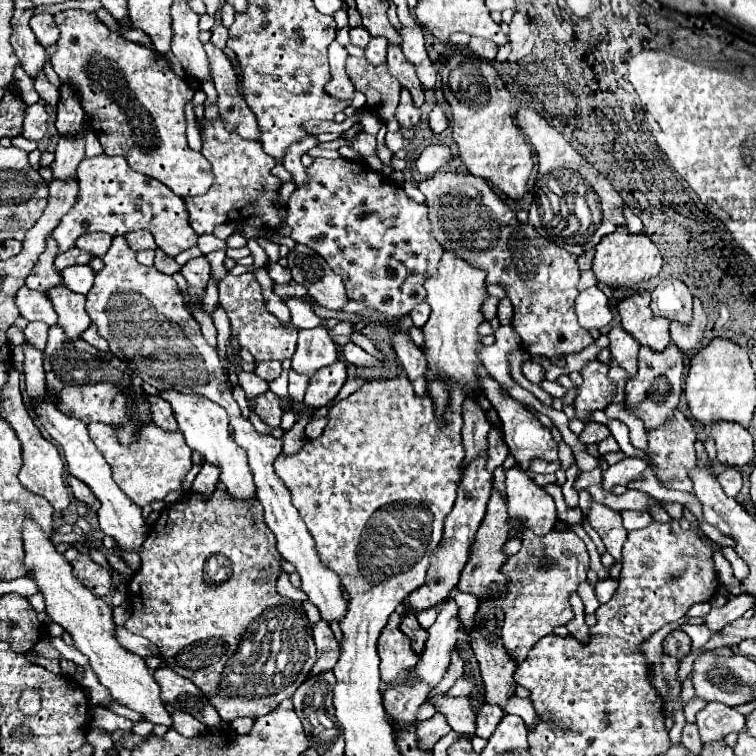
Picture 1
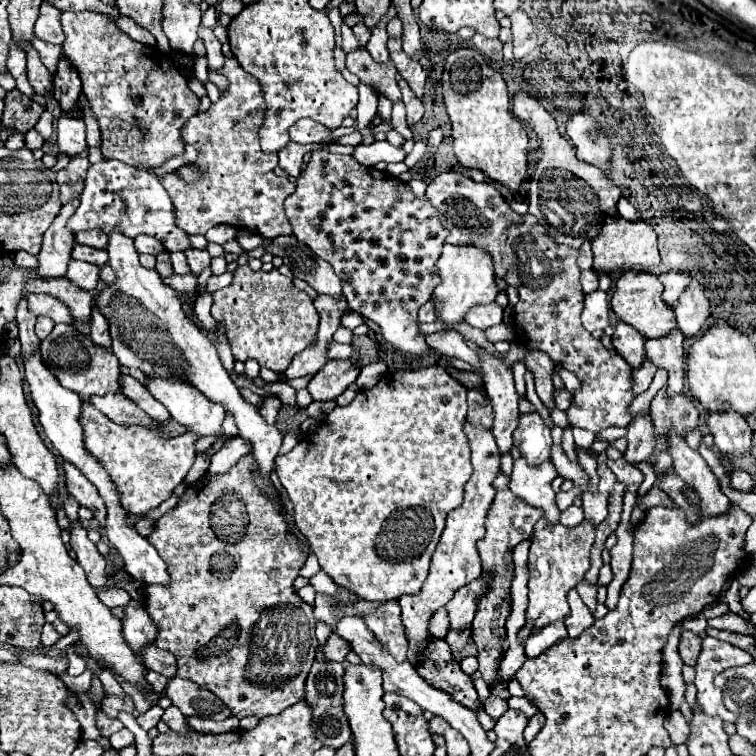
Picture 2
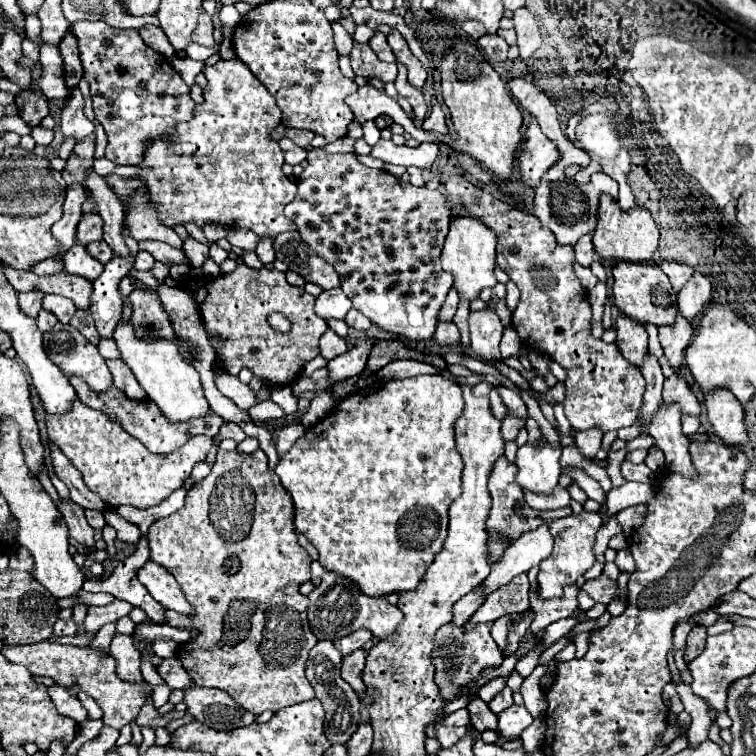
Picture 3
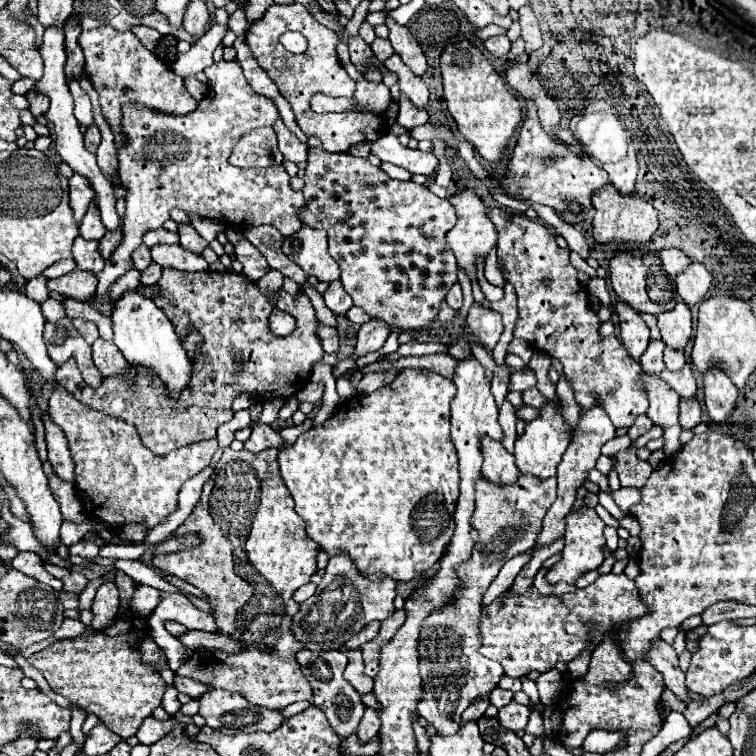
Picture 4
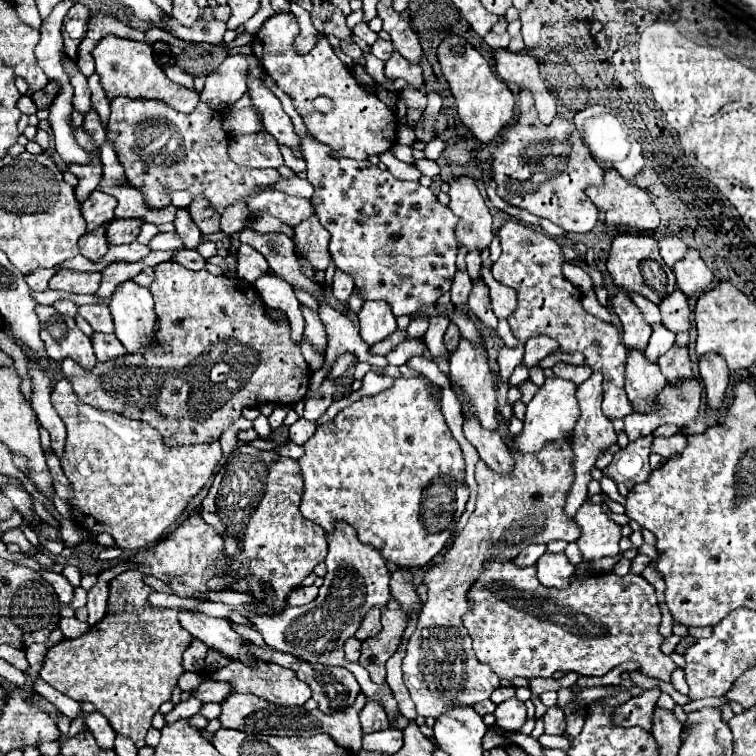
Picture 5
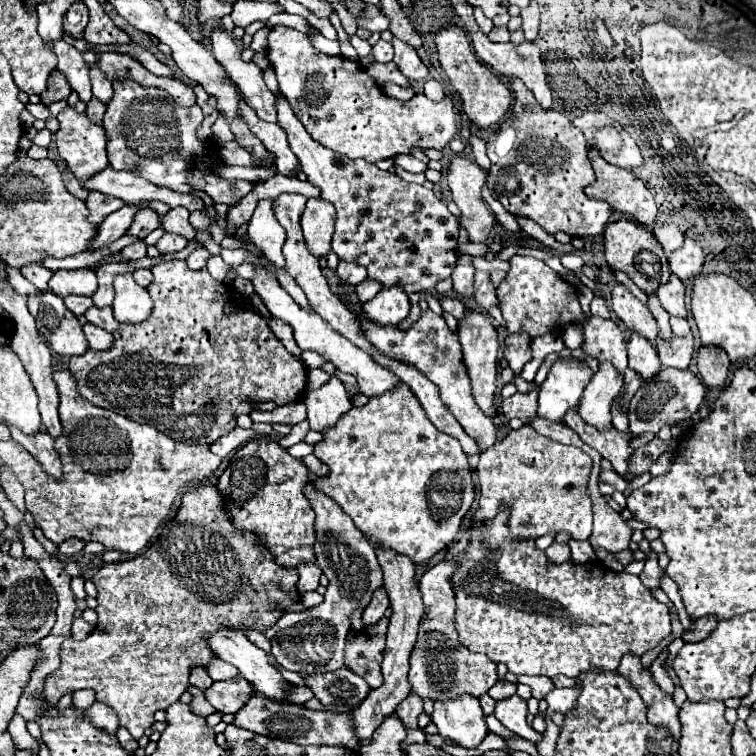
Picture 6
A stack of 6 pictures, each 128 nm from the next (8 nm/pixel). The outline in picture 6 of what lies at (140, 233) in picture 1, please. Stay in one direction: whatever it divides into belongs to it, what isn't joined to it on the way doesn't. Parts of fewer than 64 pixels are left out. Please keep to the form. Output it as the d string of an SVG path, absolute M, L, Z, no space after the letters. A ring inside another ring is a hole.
M198 248L198 250L194 250L190 256L188 256L188 266L192 268L192 270L202 270L202 268L206 268L206 262L208 262L208 258L210 258L212 254L206 250L206 248Z

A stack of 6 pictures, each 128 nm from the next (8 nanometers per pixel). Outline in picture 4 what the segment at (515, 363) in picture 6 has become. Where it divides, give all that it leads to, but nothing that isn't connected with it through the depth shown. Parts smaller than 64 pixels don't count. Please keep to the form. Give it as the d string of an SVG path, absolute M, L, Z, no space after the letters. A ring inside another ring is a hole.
M498 366L494 370L494 378L492 378L492 394L496 398L496 404L500 406L508 394L508 380L510 380L510 370L506 366Z

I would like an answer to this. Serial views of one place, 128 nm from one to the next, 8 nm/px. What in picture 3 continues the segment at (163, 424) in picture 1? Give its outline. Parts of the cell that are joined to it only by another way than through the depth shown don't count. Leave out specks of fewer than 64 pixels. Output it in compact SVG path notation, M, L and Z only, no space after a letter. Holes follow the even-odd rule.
M106 360L106 364L116 388L124 390L124 394L132 400L146 400L146 392L140 388L138 380L132 376L132 370L122 360Z

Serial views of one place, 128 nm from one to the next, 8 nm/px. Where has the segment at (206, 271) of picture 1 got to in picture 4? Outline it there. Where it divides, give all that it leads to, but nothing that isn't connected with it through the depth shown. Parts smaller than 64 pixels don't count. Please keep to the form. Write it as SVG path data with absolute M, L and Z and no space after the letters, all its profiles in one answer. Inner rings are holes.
M178 224L178 234L180 234L180 244L196 254L202 254L202 250L208 246L208 242L194 230L194 226L190 224Z

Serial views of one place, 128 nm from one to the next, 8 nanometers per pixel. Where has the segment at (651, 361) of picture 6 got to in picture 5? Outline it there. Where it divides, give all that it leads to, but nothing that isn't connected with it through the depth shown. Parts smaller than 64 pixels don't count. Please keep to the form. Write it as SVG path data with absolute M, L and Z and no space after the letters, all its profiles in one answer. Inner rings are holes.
M628 350L624 390L632 406L640 412L652 412L656 394L666 386L658 364L650 362L642 350Z

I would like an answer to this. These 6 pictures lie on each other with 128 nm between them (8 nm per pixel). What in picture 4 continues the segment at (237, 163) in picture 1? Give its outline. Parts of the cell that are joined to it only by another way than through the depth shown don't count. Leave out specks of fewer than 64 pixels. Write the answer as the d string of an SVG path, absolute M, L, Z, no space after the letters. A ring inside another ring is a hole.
M236 60L226 62L214 62L204 70L208 76L208 94L198 102L198 108L186 116L172 116L164 114L152 108L146 108L144 104L124 104L122 106L122 134L124 134L124 146L118 150L120 160L120 180L126 186L126 220L122 222L122 244L116 248L116 252L106 260L104 270L98 272L98 290L94 296L92 306L100 312L106 312L110 316L112 302L108 298L110 284L126 274L132 268L132 252L142 244L142 236L150 230L160 228L166 220L172 208L180 208L186 212L194 212L202 218L220 220L226 226L236 226L238 230L270 224L278 228L284 236L292 236L302 228L300 210L306 206L306 200L302 192L294 192L290 188L290 176L282 166L270 166L270 168L236 168L228 162L228 156L232 154L234 144L240 140L244 132L250 132L252 128L260 126L272 126L276 122L278 108L276 104L256 94L250 84L244 78L244 72Z

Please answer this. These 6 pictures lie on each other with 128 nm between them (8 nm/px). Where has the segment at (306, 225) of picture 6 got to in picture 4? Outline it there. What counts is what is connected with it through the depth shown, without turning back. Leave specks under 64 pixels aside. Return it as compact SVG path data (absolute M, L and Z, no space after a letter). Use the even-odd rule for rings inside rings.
M302 226L300 232L286 238L282 250L294 260L308 276L332 282L340 278L340 268L328 254L328 238L324 230Z

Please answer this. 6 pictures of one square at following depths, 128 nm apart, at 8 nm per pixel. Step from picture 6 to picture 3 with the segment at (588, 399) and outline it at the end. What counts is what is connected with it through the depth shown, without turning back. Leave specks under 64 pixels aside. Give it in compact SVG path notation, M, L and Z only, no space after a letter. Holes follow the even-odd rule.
M590 428L590 430L584 430L584 432L576 432L576 444L578 444L580 454L588 460L594 460L596 452L600 450L602 436L604 436L604 432L600 428ZM542 524L536 530L522 534L504 552L502 560L498 560L492 566L490 576L484 580L480 588L486 588L486 594L490 594L496 588L508 584L516 574L532 570L534 566L538 566L542 560L546 560L552 554L552 546L554 546L554 540L548 530L548 524Z

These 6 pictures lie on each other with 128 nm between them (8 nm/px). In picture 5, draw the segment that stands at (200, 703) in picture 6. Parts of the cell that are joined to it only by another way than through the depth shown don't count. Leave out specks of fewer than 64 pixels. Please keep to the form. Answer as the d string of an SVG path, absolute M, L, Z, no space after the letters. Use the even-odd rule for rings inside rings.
M230 662L226 668L220 668L218 672L202 672L202 674L194 674L194 672L186 672L178 686L184 690L184 692L192 692L194 688L198 688L200 682L208 680L208 678L214 678L214 680L228 680L232 686L234 686L234 692L250 692L250 694L256 694L260 698L266 698L270 700L272 704L278 704L278 706L302 706L310 696L312 696L312 690L308 684L304 684L302 680L298 680L294 676L294 672L290 672L288 668L282 668L278 664L270 664L270 662L260 662L256 664L256 668L248 668L244 664L238 664L238 662Z

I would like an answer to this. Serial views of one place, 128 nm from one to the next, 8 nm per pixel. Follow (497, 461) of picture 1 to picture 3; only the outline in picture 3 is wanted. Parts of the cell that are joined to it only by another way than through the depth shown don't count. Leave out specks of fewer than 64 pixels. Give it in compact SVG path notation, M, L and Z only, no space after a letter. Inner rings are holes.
M494 310L470 312L470 346L472 352L482 360L502 360L498 344L504 332L504 326ZM506 412L504 420L502 420L502 436L504 436L504 440L506 440L506 442L508 442L508 440L516 440L518 430L520 430L522 426L524 426L524 420L512 416L512 412Z

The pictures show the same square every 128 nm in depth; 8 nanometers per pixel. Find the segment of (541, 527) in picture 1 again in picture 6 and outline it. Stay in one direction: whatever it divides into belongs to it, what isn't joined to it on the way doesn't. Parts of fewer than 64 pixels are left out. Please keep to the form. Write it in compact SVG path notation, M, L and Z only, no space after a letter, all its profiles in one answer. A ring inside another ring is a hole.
M576 358L556 360L548 378L540 386L538 416L546 420L562 420L564 414L580 402L590 378L592 370L584 362Z

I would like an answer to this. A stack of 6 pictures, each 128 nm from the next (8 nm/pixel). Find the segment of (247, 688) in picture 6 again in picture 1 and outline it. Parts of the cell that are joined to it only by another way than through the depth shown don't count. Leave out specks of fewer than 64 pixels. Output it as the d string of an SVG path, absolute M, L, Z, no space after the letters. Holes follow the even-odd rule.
M116 626L116 638L120 640L120 644L122 644L126 650L130 650L130 652L142 656L142 658L160 656L160 650L156 648L156 644L152 644L148 638L140 638L140 636L128 632L124 626Z

